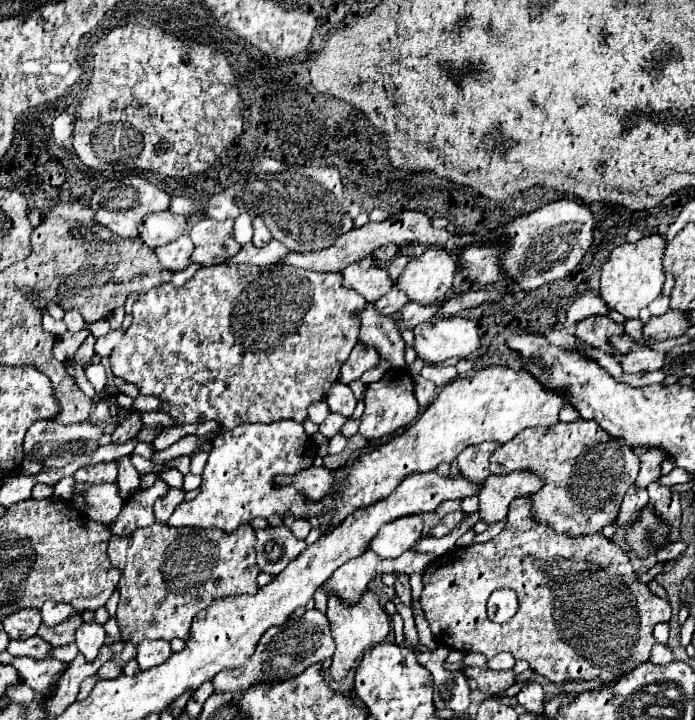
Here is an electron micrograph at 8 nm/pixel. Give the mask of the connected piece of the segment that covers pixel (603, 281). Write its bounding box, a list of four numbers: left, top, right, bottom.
[600,233,666,319]

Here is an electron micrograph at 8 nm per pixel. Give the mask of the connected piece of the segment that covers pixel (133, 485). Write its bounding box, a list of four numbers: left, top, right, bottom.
[116,455,140,499]

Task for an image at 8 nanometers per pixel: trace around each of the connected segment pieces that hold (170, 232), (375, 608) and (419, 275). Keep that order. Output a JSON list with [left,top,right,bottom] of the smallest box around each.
[[138,211,188,249],[326,591,390,681],[396,249,456,305]]

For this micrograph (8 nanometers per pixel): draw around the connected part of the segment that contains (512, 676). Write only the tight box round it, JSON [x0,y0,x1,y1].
[464,667,516,697]

